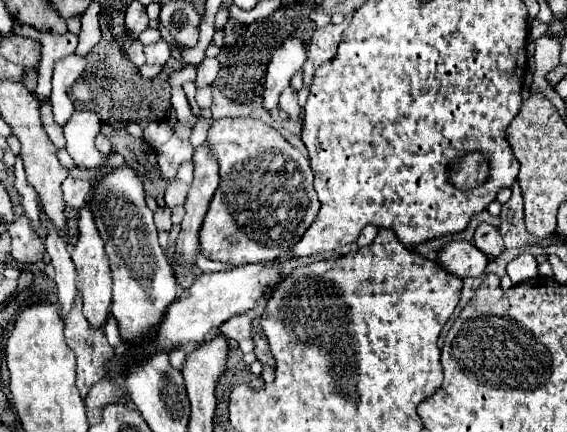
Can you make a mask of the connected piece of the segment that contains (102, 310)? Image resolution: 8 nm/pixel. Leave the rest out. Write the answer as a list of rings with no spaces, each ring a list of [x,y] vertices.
[[[87,205],[79,213],[79,241],[71,251],[71,259],[77,269],[77,279],[79,279],[79,293],[83,301],[83,315],[87,317],[89,325],[93,329],[101,329],[107,319],[109,319],[109,305],[111,305],[111,271],[107,265],[103,241],[99,237],[99,231],[95,229],[95,221],[91,217],[91,211]]]

